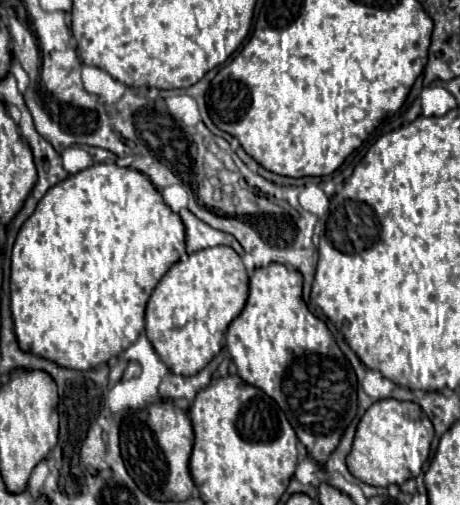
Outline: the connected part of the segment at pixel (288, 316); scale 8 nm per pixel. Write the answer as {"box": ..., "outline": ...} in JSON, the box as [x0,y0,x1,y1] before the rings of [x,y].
{"box":[225,264,357,470],"outline":[[[269,264],[267,268],[257,268],[257,270],[253,272],[251,280],[249,280],[249,298],[247,298],[247,304],[245,304],[243,312],[231,322],[225,338],[227,338],[227,350],[229,350],[229,354],[231,354],[231,360],[233,360],[235,366],[237,366],[237,374],[241,376],[241,380],[247,382],[247,384],[251,384],[251,386],[255,386],[255,388],[261,388],[263,392],[267,392],[267,396],[271,396],[271,398],[279,404],[279,408],[283,408],[287,420],[289,420],[291,426],[295,428],[295,434],[297,434],[299,442],[305,446],[307,456],[323,470],[323,460],[327,460],[327,456],[331,456],[331,452],[335,452],[335,448],[339,446],[339,440],[343,438],[343,432],[347,430],[347,426],[349,426],[349,424],[353,422],[353,418],[357,416],[357,376],[355,376],[355,372],[351,370],[351,364],[347,362],[347,358],[343,356],[343,352],[339,350],[339,346],[337,346],[333,334],[329,332],[327,324],[321,322],[319,318],[315,318],[315,316],[309,312],[307,304],[303,302],[303,296],[301,296],[303,292],[301,292],[301,288],[303,288],[303,278],[301,278],[301,274],[299,274],[297,270],[289,270],[289,268],[283,266],[283,264]]]}

